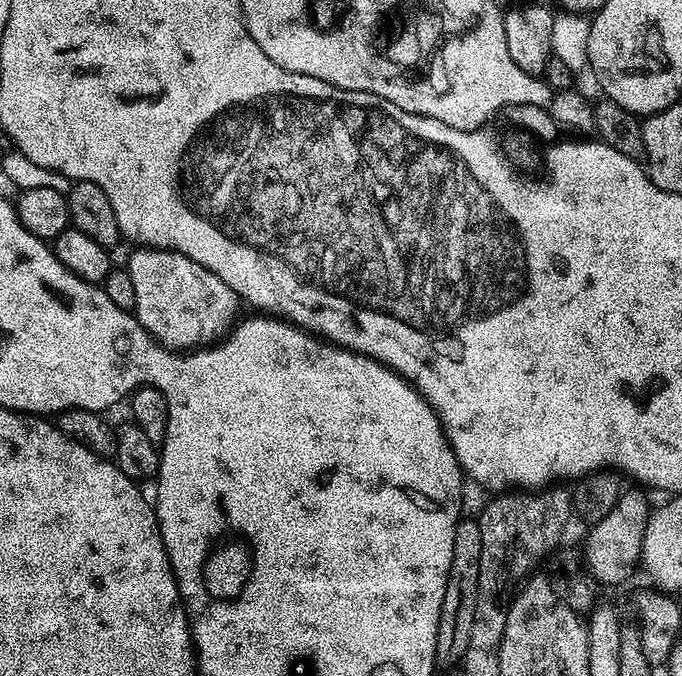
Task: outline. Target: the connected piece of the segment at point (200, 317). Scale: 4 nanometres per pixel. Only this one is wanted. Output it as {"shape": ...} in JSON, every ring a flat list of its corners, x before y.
{"shape":[[165,248,135,249,136,253,126,263,126,270,130,274,130,282,134,282,134,302,136,303,134,315,137,322,144,327,151,336,173,350,196,350,201,346,212,346,223,341,232,332,238,317,241,315,242,301,240,297,218,278,218,274,210,274,206,266,198,266,190,258,177,252,167,252]]}

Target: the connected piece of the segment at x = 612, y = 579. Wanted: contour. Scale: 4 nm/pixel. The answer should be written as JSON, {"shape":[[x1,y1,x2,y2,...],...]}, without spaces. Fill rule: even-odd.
{"shape":[[621,491,618,502,606,518,595,521,584,540,584,558,582,564,588,576,597,585,624,584,632,576,632,571,637,571,640,561,640,550,645,526,648,524,650,507,648,500,640,492]]}

